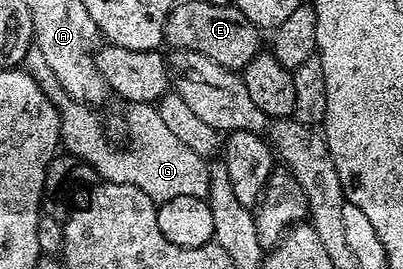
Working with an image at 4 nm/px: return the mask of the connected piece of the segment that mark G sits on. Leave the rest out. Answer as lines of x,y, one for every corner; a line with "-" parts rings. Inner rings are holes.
36,47
29,50
23,62
24,68
39,83
61,115
61,145
66,154
79,157
96,171
101,181
127,183
139,187
155,202
167,199
179,199
179,195
192,197
209,196
209,166
206,158
200,157
191,147
183,144
167,128
163,119
159,119
156,104
129,105
125,113
125,133
129,136
126,149
112,149
105,133
101,130
101,121
90,106
81,101
72,101
65,96
61,84
55,79
51,67
43,59

